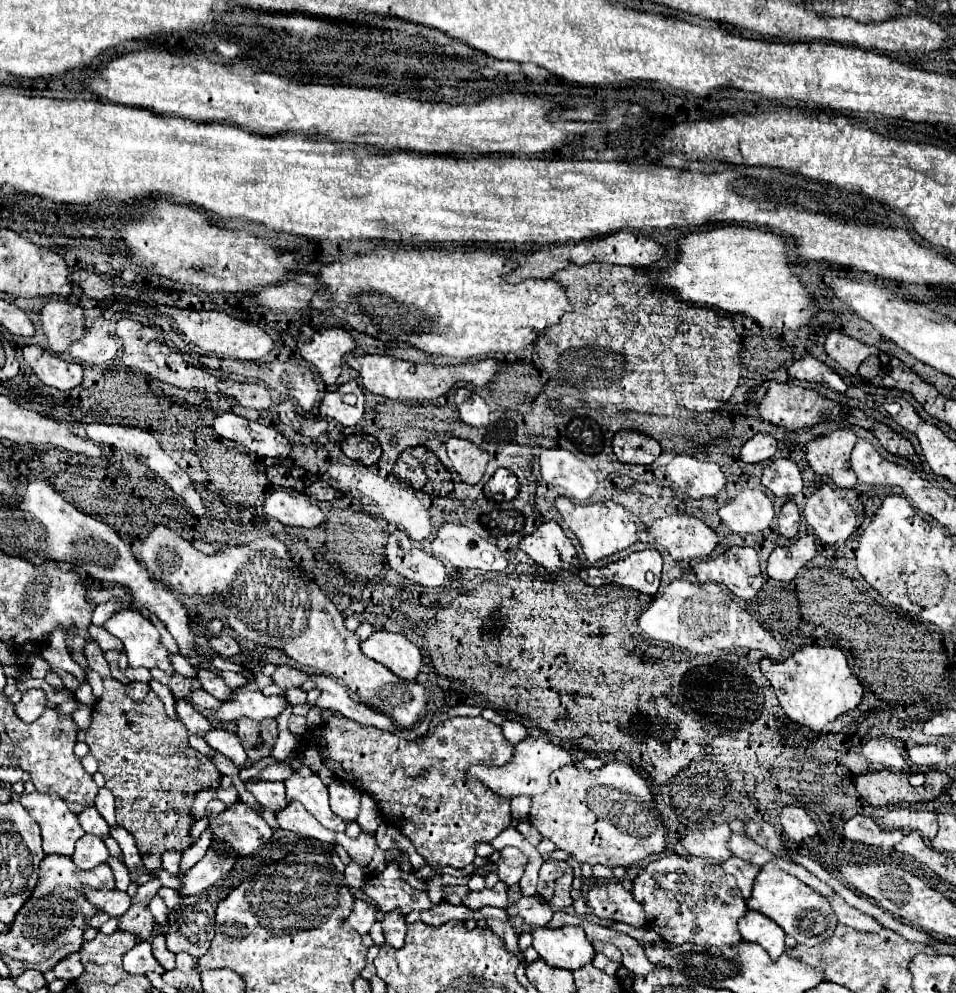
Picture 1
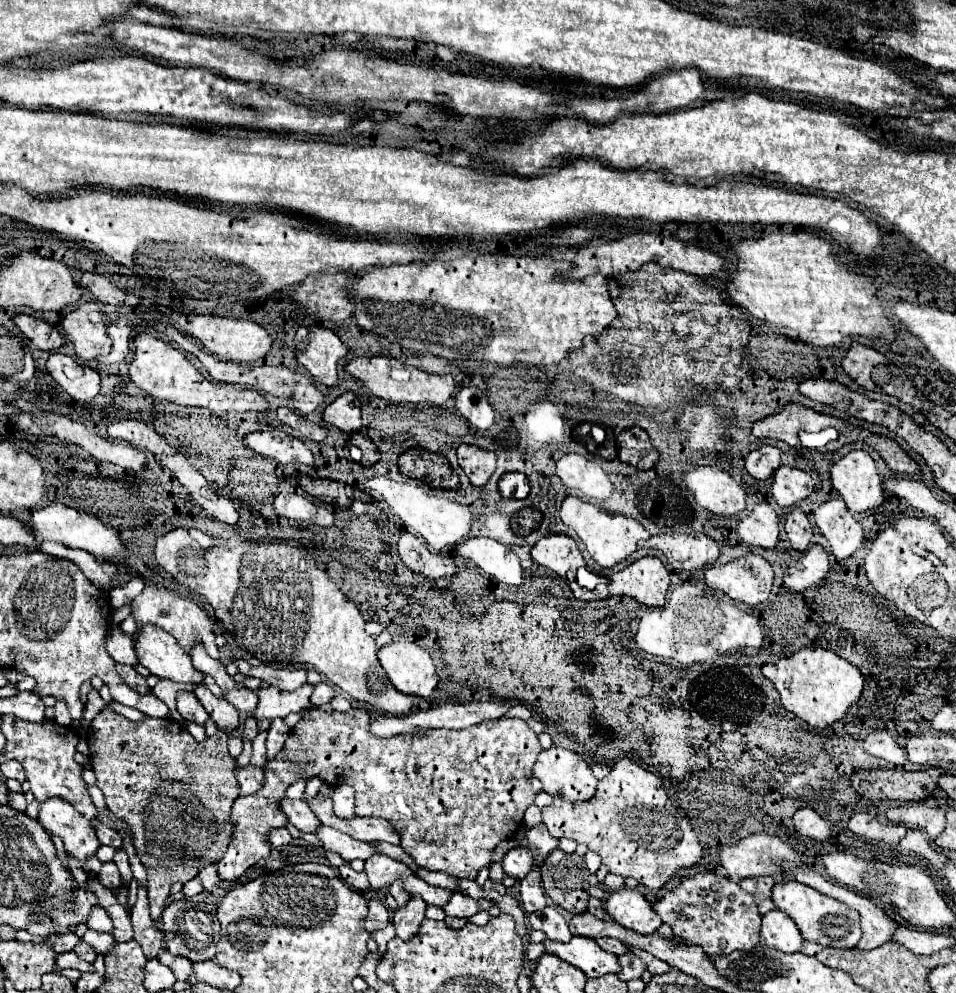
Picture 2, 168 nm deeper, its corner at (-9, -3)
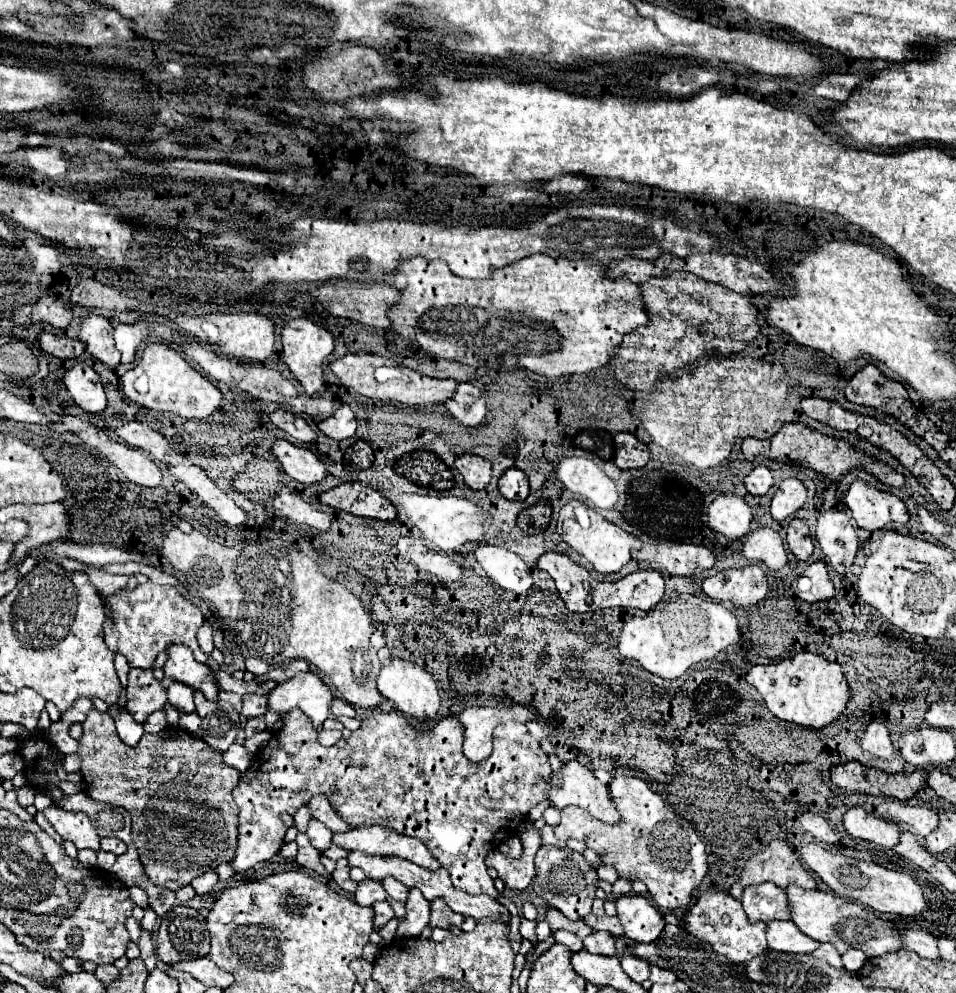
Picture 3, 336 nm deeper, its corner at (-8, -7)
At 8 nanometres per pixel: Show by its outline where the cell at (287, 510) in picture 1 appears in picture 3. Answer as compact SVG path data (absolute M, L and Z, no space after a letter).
M282 488L275 496L273 506L276 512L299 522L313 526L317 530L329 530L333 514L321 512L313 506L309 506L305 500L301 500L299 495L291 492L287 488Z

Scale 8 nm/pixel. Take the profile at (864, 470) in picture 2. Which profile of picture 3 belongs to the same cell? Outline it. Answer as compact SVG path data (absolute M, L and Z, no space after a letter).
M855 478L843 494L843 502L849 508L853 520L859 528L877 530L891 522L905 524L909 520L905 504L883 490L869 486L865 480Z

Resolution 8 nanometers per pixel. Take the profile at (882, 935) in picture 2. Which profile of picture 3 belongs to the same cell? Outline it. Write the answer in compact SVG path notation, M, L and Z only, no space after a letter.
M899 930L899 940L903 944L903 948L917 952L921 958L929 958L929 960L939 960L939 952L937 952L937 940L933 934L923 932L923 930Z

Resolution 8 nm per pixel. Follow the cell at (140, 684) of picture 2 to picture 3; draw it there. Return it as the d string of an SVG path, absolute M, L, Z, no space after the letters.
M129 670L127 682L127 710L133 714L137 722L145 722L149 714L161 710L167 704L167 692L161 682L155 680L153 670Z

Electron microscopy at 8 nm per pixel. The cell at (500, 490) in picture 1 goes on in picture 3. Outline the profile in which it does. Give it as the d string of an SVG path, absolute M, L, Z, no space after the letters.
M511 468L507 470L501 478L499 478L499 492L507 498L507 500L525 500L529 494L529 482L527 476L517 470Z

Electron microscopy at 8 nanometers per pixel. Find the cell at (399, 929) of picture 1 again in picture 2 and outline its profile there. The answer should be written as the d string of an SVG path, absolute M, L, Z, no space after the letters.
M412 896L410 902L398 908L392 916L396 936L400 940L410 940L410 936L416 936L424 920L424 914L426 914L426 902L420 896Z

